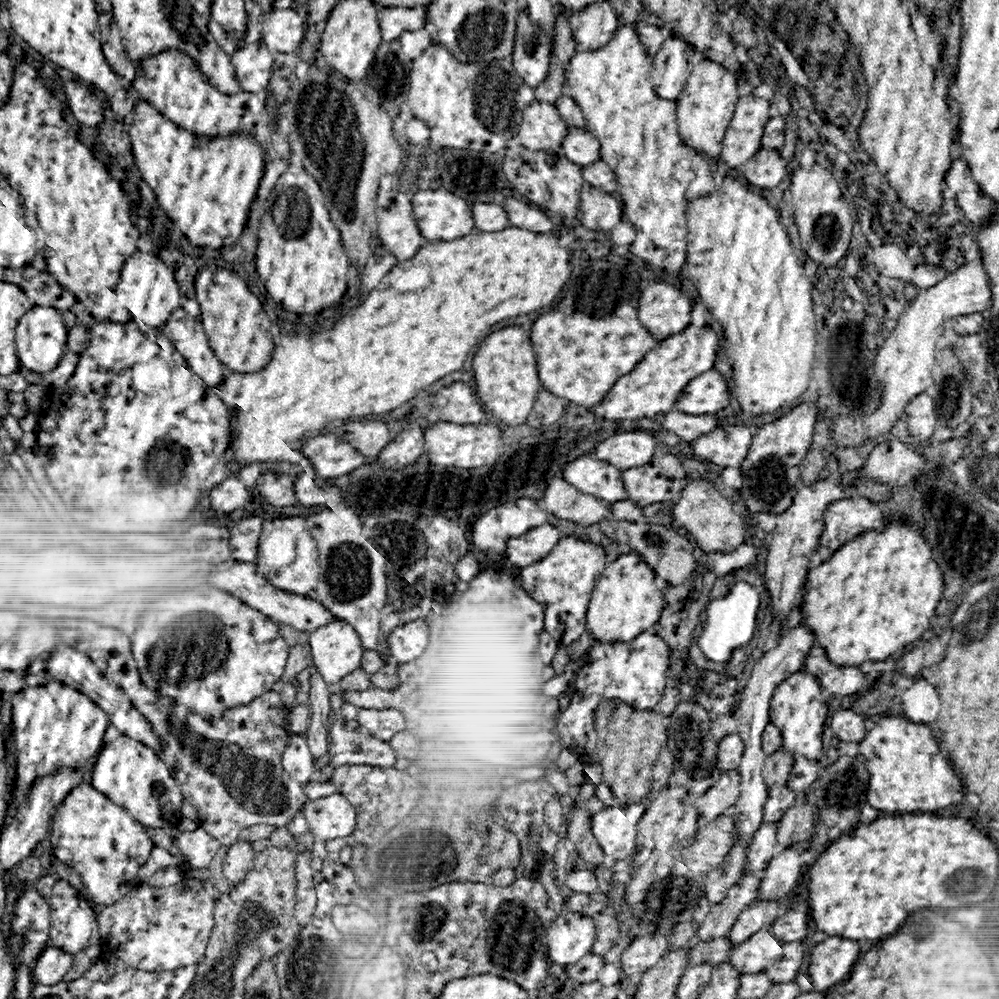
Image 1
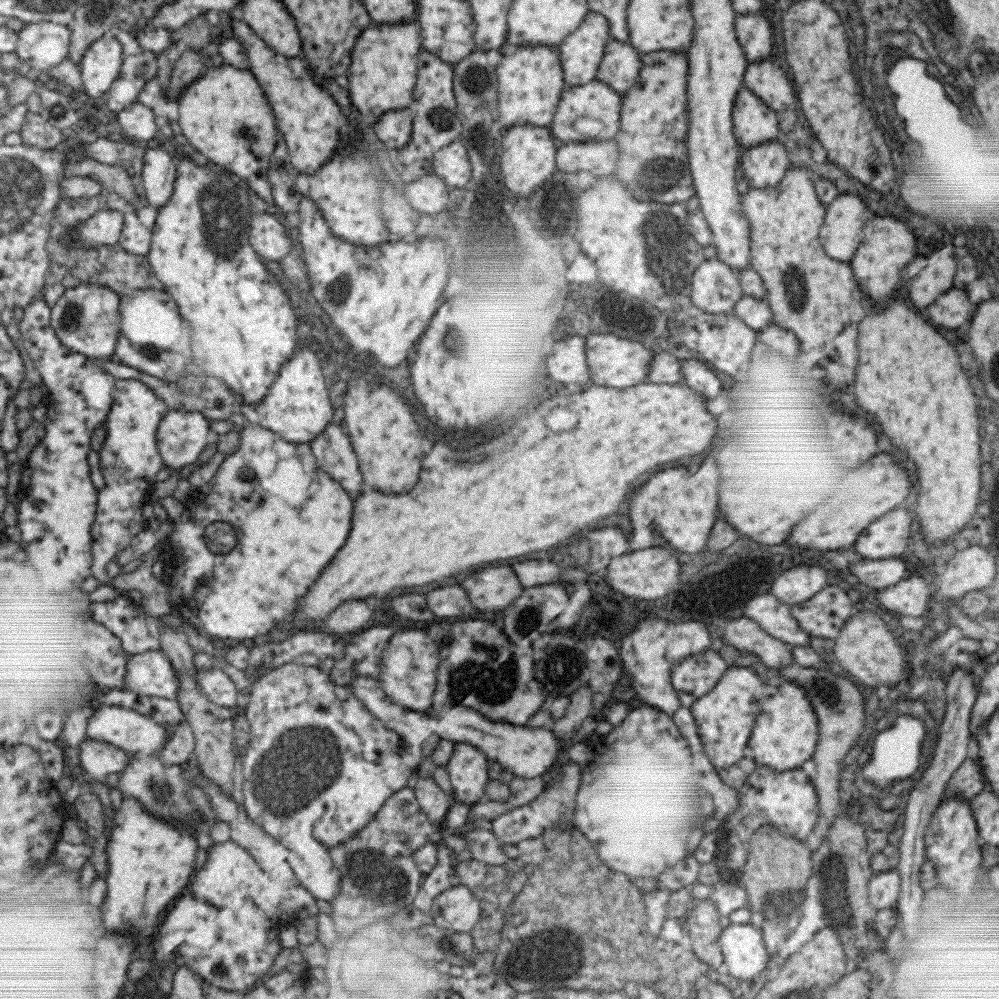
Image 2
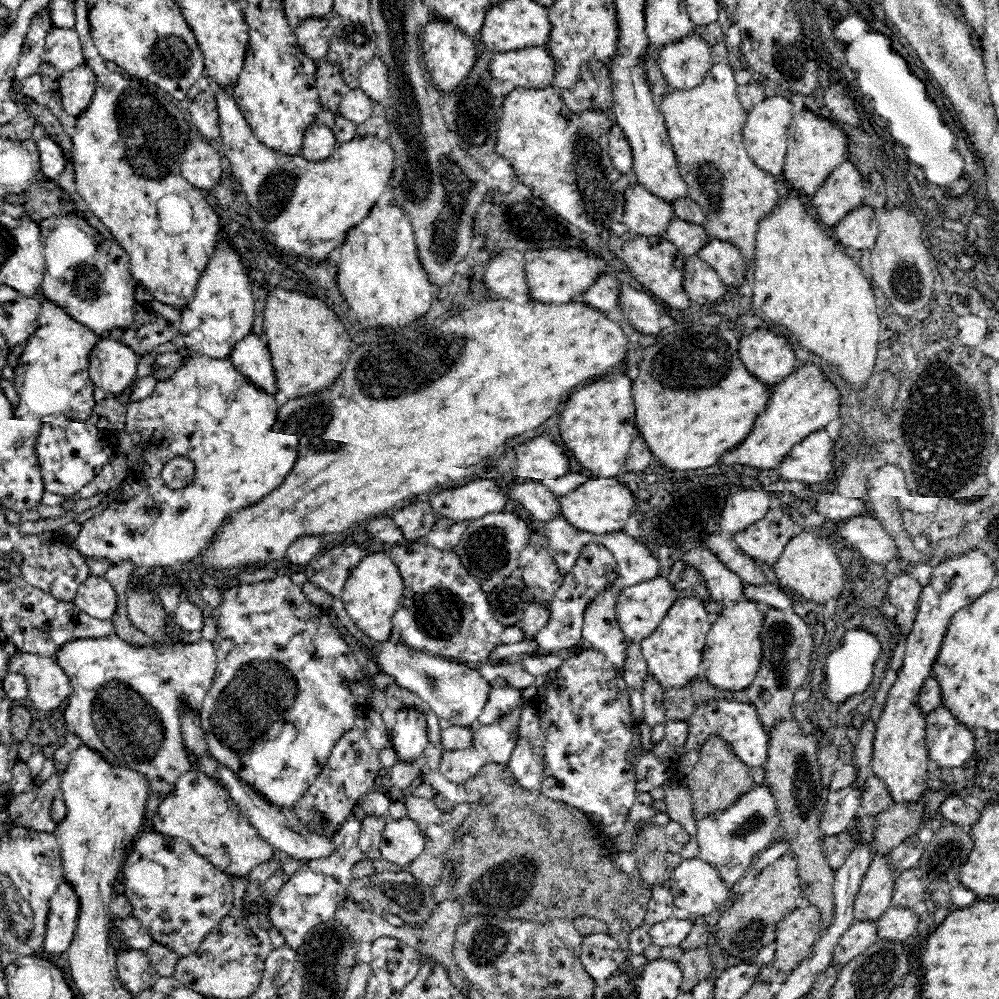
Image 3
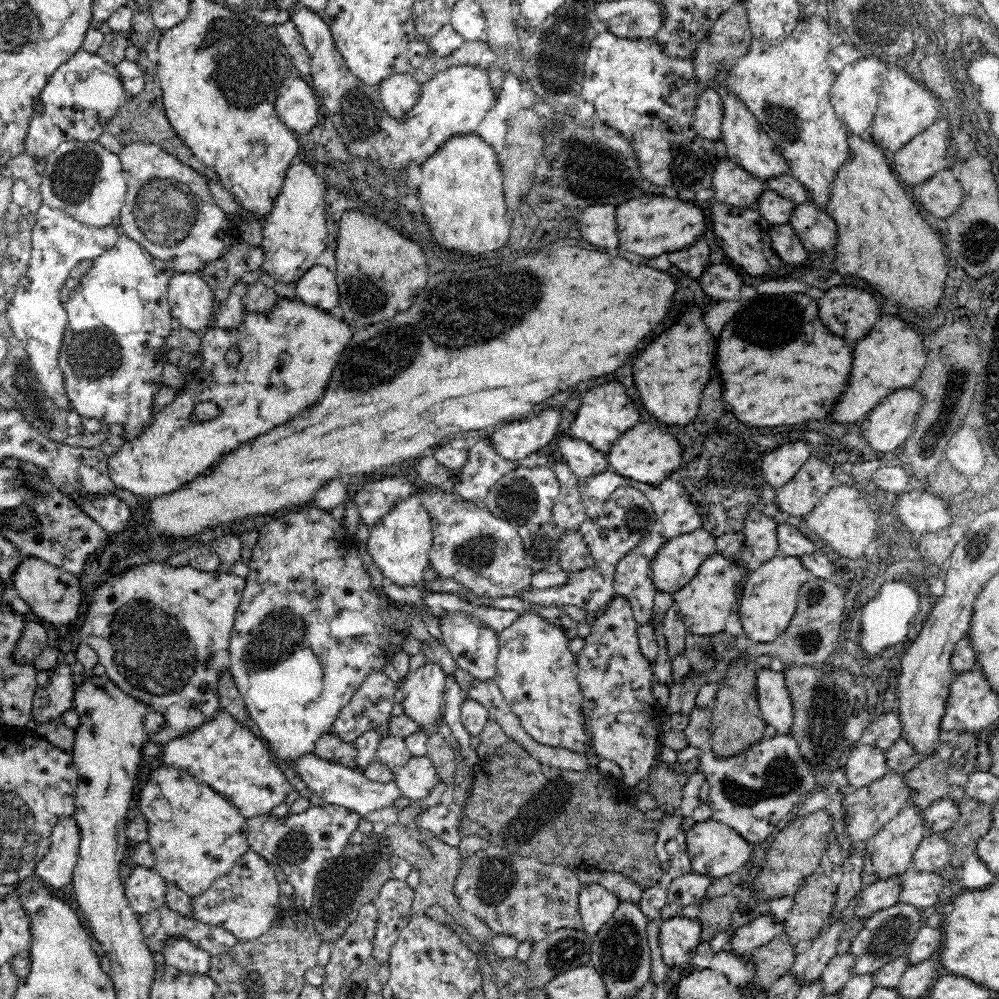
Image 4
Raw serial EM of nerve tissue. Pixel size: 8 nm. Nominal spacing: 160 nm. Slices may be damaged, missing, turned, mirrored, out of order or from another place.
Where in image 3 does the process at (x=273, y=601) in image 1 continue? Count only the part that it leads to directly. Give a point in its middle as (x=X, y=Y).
(x=455, y=690)

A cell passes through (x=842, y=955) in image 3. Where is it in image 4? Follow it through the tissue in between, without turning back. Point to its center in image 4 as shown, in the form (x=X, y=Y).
(x=881, y=894)

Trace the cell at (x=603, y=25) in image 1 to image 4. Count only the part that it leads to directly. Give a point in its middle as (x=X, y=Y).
(x=773, y=12)

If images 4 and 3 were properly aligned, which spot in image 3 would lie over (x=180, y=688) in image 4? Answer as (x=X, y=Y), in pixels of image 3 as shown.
(x=160, y=763)

